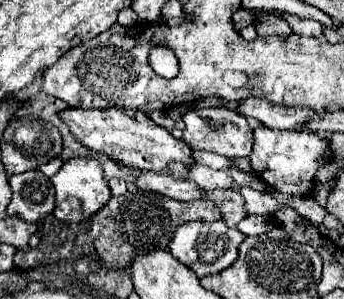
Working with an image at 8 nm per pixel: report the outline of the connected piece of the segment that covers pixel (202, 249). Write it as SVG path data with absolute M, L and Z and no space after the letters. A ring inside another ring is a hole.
M193 220L177 228L177 232L173 234L173 240L169 240L169 252L201 278L231 266L237 260L237 250L243 240L245 240L245 234L241 234L237 228L229 228L223 220L215 220L215 222Z

